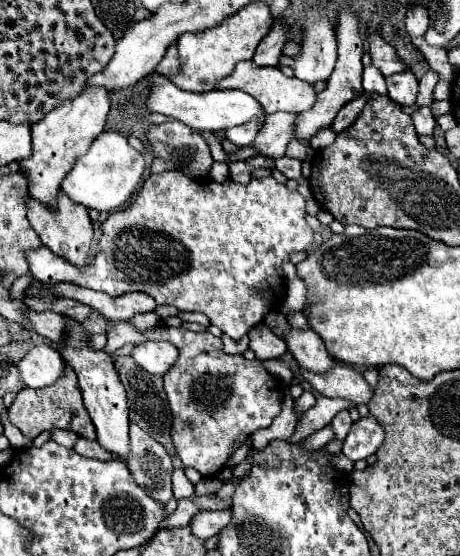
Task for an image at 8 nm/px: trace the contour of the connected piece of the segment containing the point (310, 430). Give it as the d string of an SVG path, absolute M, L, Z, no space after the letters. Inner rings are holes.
M320 396L320 398L316 400L316 404L314 404L310 410L304 412L302 420L298 422L294 434L288 438L288 442L292 442L292 444L304 442L310 434L314 434L314 432L318 432L320 428L328 426L330 420L332 420L340 410L344 410L344 408L348 408L348 402L346 402L346 400L340 400L340 398L330 398L330 400L328 400L328 398Z

